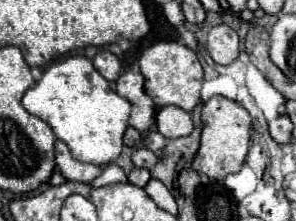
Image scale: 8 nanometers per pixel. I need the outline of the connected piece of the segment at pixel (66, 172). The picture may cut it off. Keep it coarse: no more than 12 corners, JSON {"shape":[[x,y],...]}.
{"shape":[[54,144],[56,168],[66,180],[92,182],[96,164],[74,160],[68,146]]}

